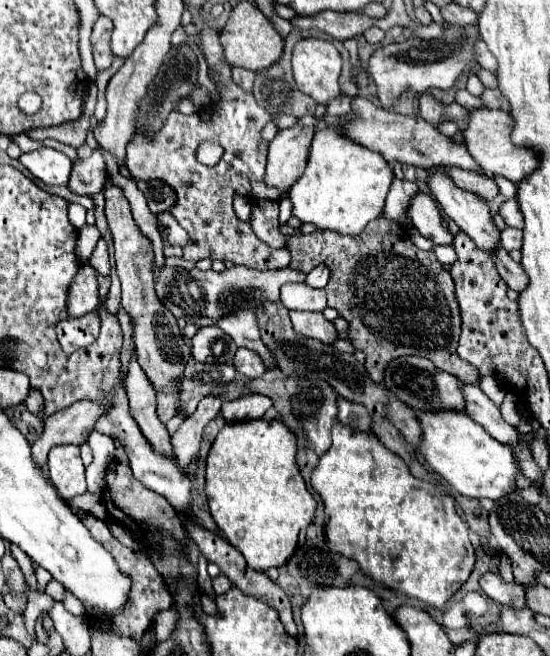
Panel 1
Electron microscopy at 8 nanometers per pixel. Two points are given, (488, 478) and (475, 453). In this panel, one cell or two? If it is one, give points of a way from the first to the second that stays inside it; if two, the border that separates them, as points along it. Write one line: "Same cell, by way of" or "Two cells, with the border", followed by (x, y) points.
Same cell, by way of (478, 468)

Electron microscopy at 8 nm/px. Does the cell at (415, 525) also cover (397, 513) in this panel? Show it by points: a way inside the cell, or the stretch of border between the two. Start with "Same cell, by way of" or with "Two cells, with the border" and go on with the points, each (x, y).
Same cell, by way of (407, 516)

